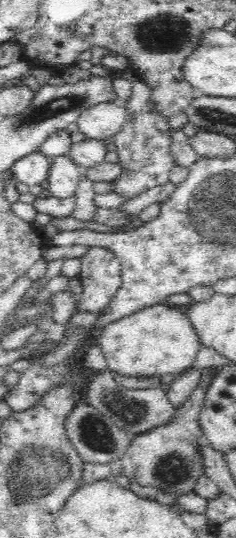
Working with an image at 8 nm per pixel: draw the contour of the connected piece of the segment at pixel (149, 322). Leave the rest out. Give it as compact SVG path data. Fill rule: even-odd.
M169 303L144 306L136 313L106 325L97 339L106 356L107 369L124 377L180 374L193 367L201 347L190 319Z

